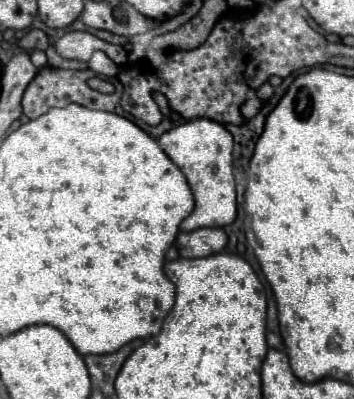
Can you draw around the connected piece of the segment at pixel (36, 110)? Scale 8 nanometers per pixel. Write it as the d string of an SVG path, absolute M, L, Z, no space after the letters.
M42 67L38 71L38 75L32 79L32 83L26 87L24 91L24 99L22 99L22 107L24 107L24 115L28 119L38 119L40 115L44 115L50 107L64 107L70 103L78 103L90 109L102 109L102 111L112 111L118 113L122 117L130 117L122 107L120 107L120 97L122 97L122 85L118 79L112 79L112 83L116 85L116 91L112 95L104 95L98 93L94 89L90 89L86 85L86 81L90 77L94 77L96 73L92 73L90 69L82 69L82 71L66 71L66 69L54 69L54 67Z

